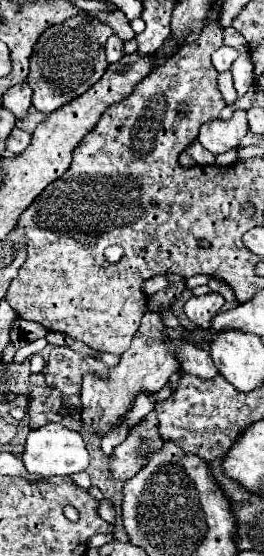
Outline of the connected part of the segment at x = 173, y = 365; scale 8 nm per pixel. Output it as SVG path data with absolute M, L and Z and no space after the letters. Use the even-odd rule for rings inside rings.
M146 313L142 317L142 325L136 331L132 345L126 353L120 355L120 363L108 369L108 377L98 379L92 373L86 373L82 379L82 421L90 431L98 435L106 435L110 427L118 421L120 415L128 411L132 399L142 391L160 391L168 379L180 371L180 361L174 357L174 345L166 339L166 325L158 313Z

